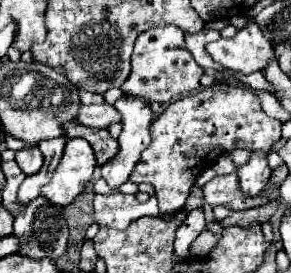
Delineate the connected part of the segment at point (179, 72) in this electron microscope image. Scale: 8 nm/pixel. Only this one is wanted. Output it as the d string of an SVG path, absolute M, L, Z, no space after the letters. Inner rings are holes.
M175 25L154 26L138 36L134 54L132 54L132 72L130 78L122 84L126 94L146 98L148 102L166 104L172 98L178 98L200 88L202 68L196 64L192 54L184 46L184 32Z

